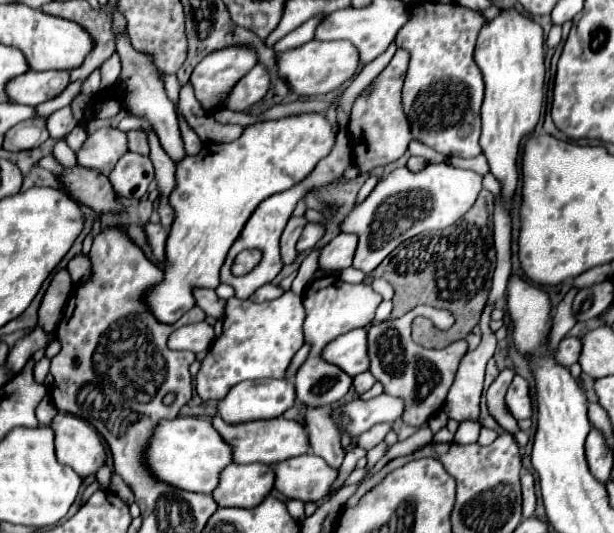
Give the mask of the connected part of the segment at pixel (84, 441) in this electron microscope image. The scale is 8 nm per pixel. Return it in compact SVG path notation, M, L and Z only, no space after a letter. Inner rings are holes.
M57 413L53 423L57 461L69 465L81 479L95 477L105 465L107 453L97 429L67 413Z

